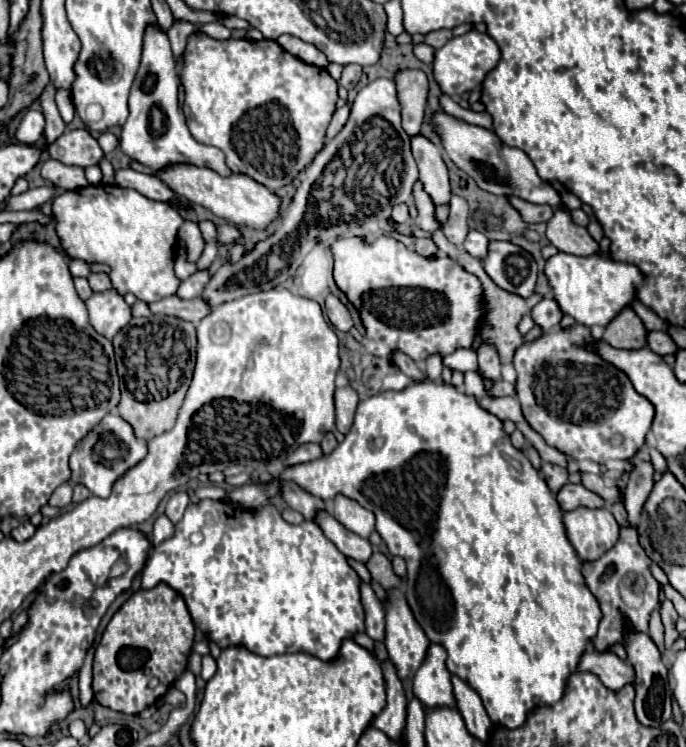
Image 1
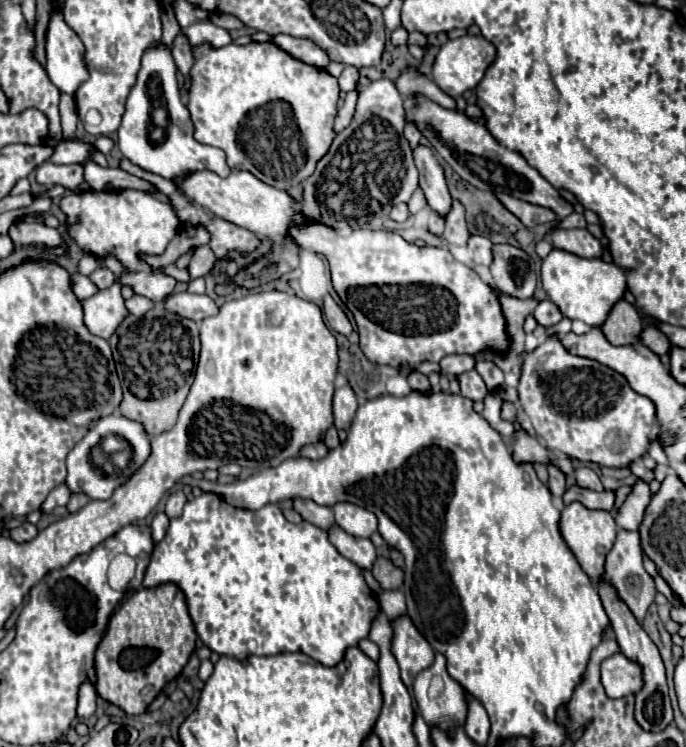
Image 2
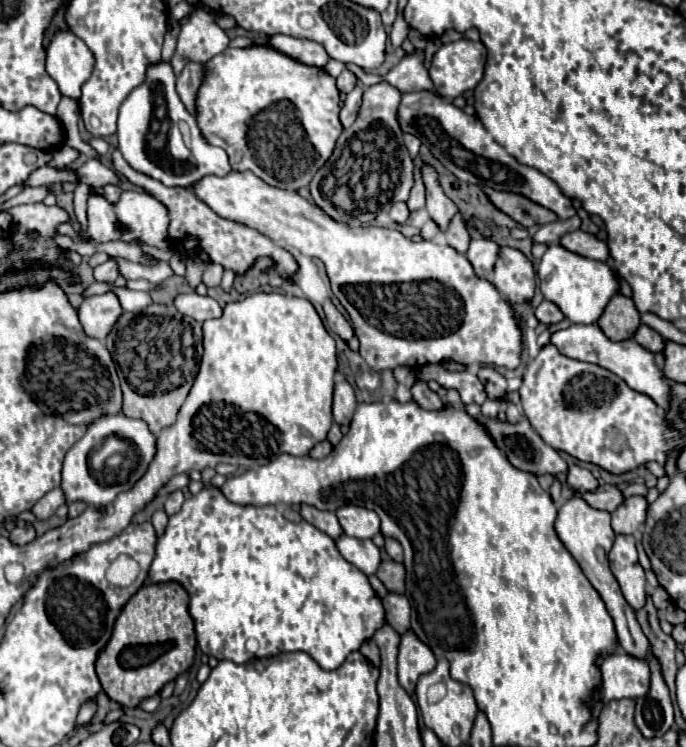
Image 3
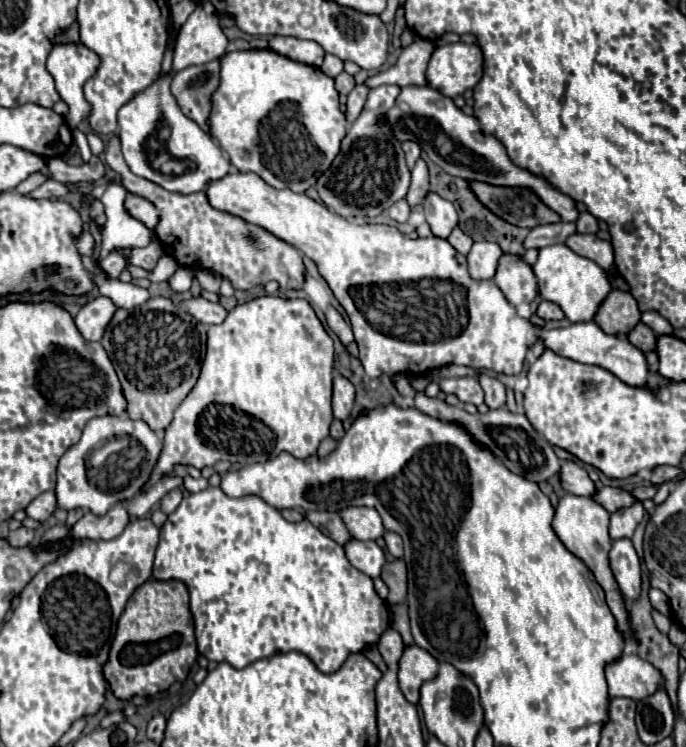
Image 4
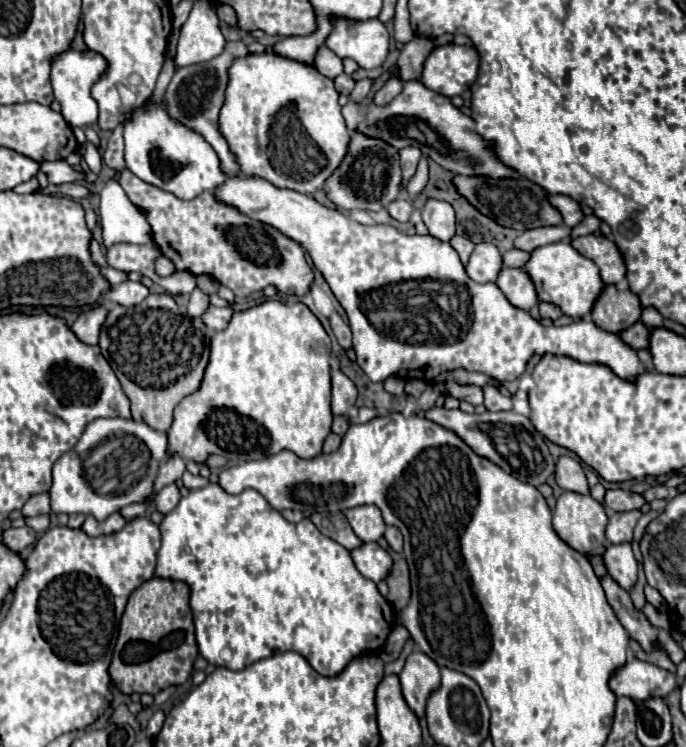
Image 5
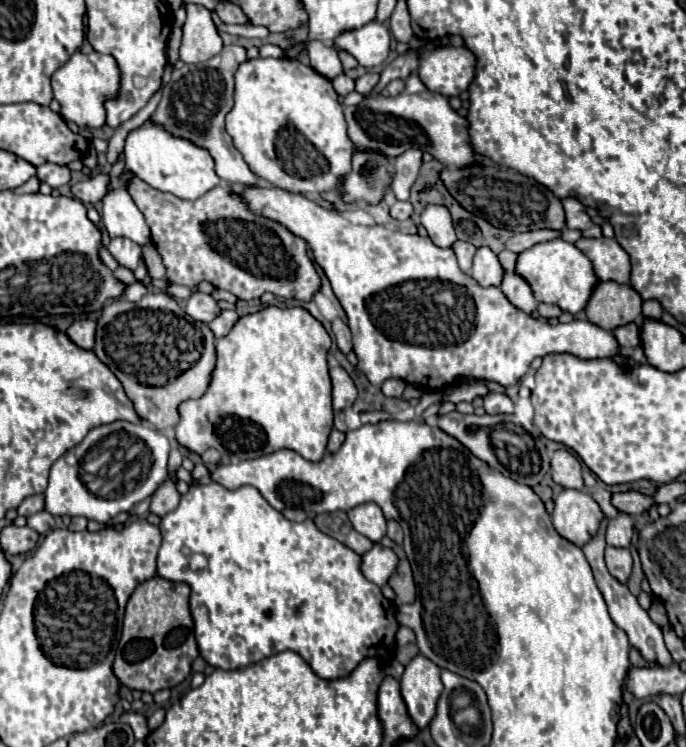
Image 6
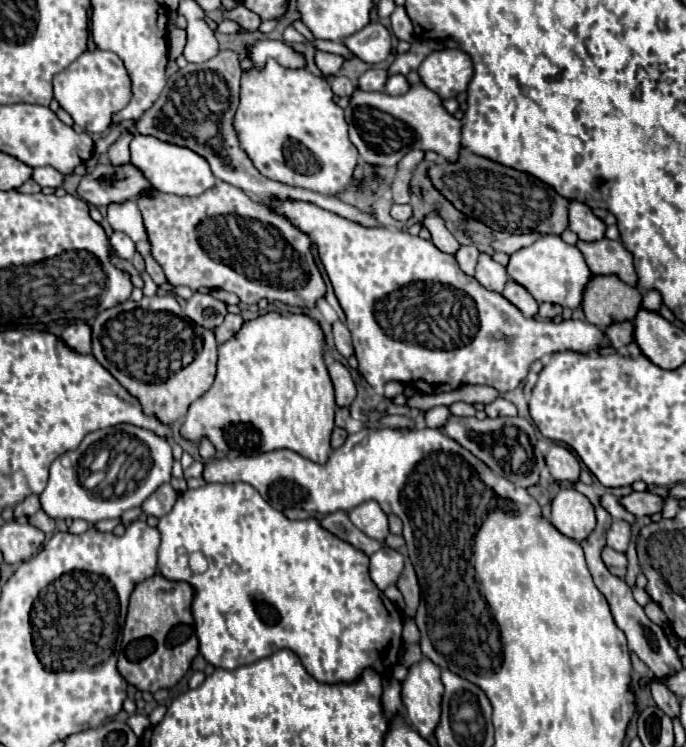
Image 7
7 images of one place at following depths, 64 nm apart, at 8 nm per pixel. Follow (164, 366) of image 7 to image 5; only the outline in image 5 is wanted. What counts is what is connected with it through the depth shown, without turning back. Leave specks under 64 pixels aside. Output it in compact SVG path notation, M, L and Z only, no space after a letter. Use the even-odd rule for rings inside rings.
M150 294L138 306L110 308L100 332L100 348L132 404L136 422L146 422L158 432L170 428L174 406L202 382L210 338L212 330L200 318L188 316L170 294Z

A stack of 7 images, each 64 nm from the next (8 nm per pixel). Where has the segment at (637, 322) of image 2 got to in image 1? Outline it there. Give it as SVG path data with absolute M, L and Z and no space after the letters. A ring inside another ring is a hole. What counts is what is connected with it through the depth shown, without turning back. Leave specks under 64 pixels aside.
M624 308L608 326L604 332L604 342L608 342L612 348L622 350L640 350L648 344L648 330L644 328L642 320L636 316L632 308Z

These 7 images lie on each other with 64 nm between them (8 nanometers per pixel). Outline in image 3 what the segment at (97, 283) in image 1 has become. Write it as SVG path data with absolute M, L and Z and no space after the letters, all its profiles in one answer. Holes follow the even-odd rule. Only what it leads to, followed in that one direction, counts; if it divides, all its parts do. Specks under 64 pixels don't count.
M108 260L108 262L100 264L100 266L96 266L94 268L94 278L96 278L96 282L110 282L112 284L118 278L118 266L116 266L116 262Z

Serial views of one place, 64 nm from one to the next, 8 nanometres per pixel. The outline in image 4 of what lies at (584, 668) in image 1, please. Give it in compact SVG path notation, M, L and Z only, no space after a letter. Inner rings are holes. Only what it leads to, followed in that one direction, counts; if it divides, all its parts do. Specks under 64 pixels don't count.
M622 654L606 666L608 696L626 696L632 700L642 700L662 688L660 672L636 654Z

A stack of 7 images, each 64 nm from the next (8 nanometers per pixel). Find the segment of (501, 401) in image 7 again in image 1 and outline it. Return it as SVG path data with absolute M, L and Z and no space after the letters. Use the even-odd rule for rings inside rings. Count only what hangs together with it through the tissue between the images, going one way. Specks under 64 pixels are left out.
M482 342L478 346L478 364L486 378L492 378L492 380L500 378L500 360L498 360L498 352L494 344Z

